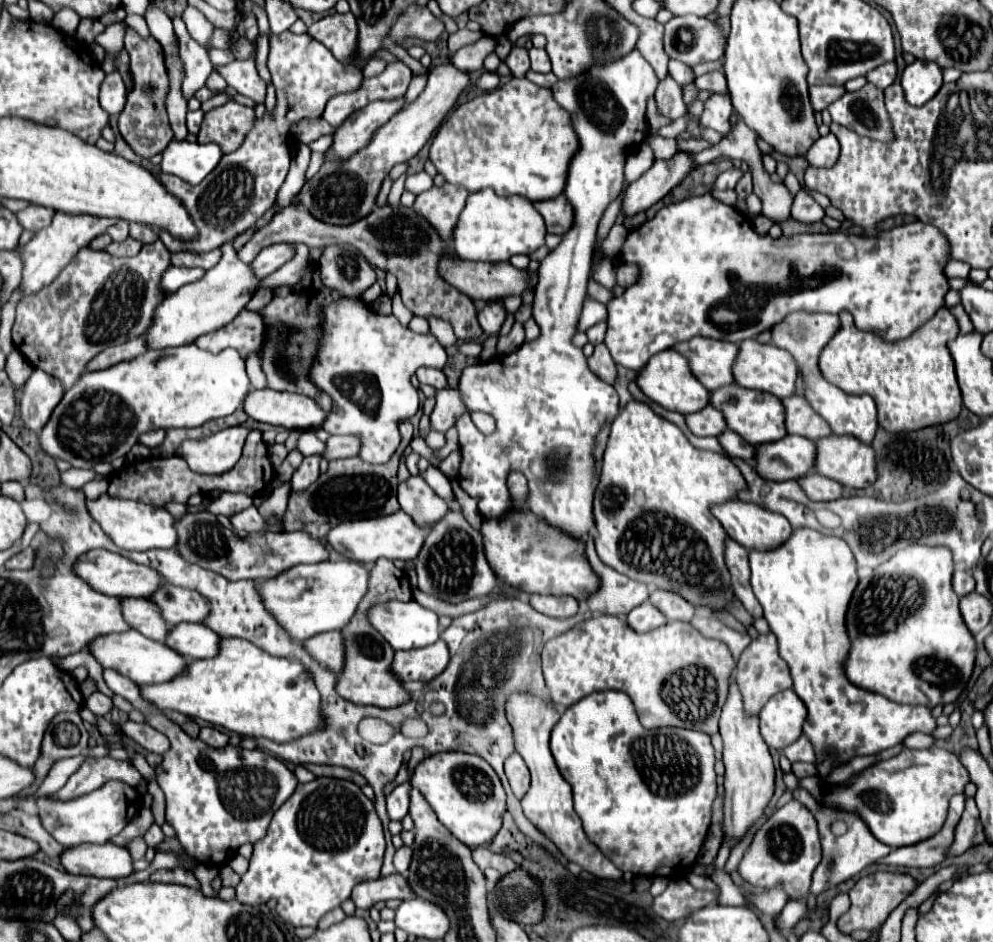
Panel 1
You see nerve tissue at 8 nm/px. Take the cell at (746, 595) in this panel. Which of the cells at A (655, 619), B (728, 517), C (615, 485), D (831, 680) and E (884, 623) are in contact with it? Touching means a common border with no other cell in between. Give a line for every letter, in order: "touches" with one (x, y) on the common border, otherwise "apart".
A: apart
B: touches (738, 543)
C: touches (727, 568)
D: touches (751, 586)
E: apart

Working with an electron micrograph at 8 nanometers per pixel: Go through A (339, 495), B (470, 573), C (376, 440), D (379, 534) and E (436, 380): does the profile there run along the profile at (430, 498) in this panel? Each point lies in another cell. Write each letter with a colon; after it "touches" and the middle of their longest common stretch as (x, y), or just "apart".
A: touches (396, 496)
B: touches (441, 518)
C: apart
D: touches (412, 518)
E: apart

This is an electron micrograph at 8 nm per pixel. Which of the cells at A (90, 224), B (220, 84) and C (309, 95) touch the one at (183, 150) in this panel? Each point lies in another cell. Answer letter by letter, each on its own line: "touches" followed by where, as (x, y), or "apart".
A: apart
B: apart
C: touches (192, 183)

